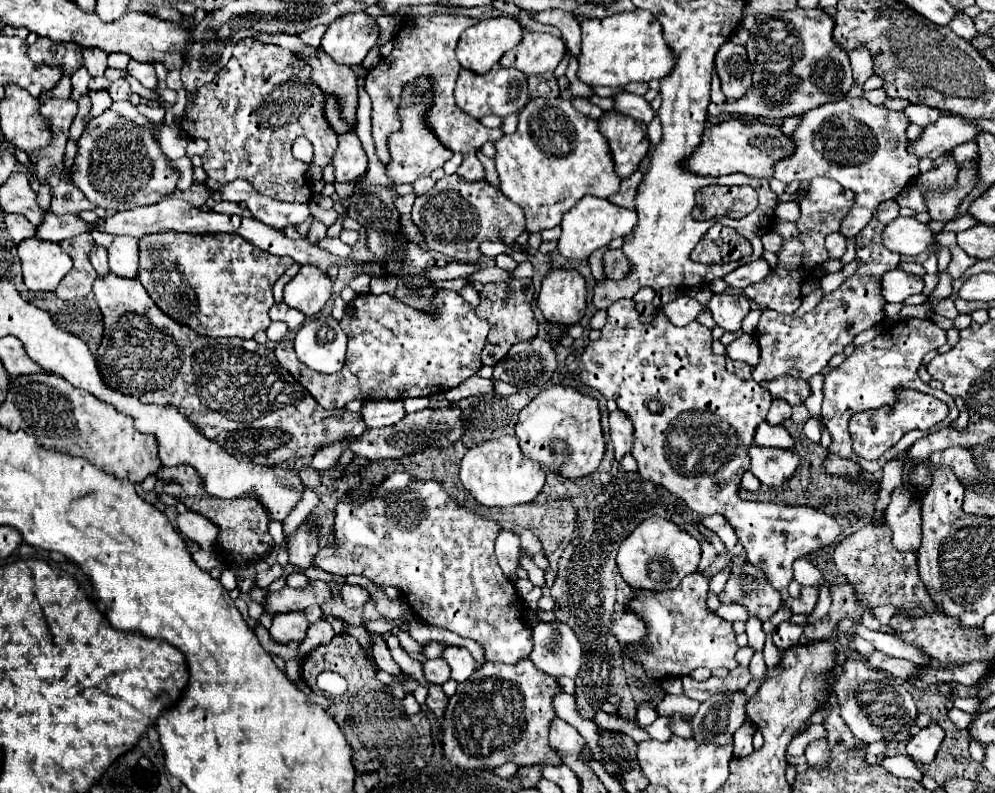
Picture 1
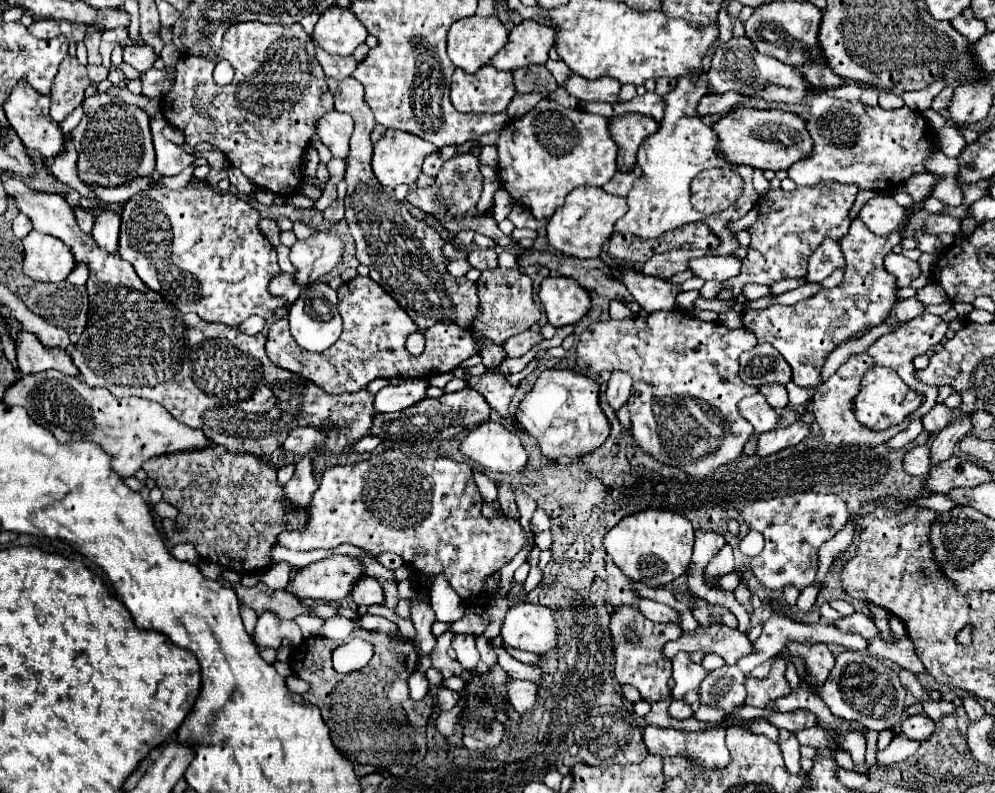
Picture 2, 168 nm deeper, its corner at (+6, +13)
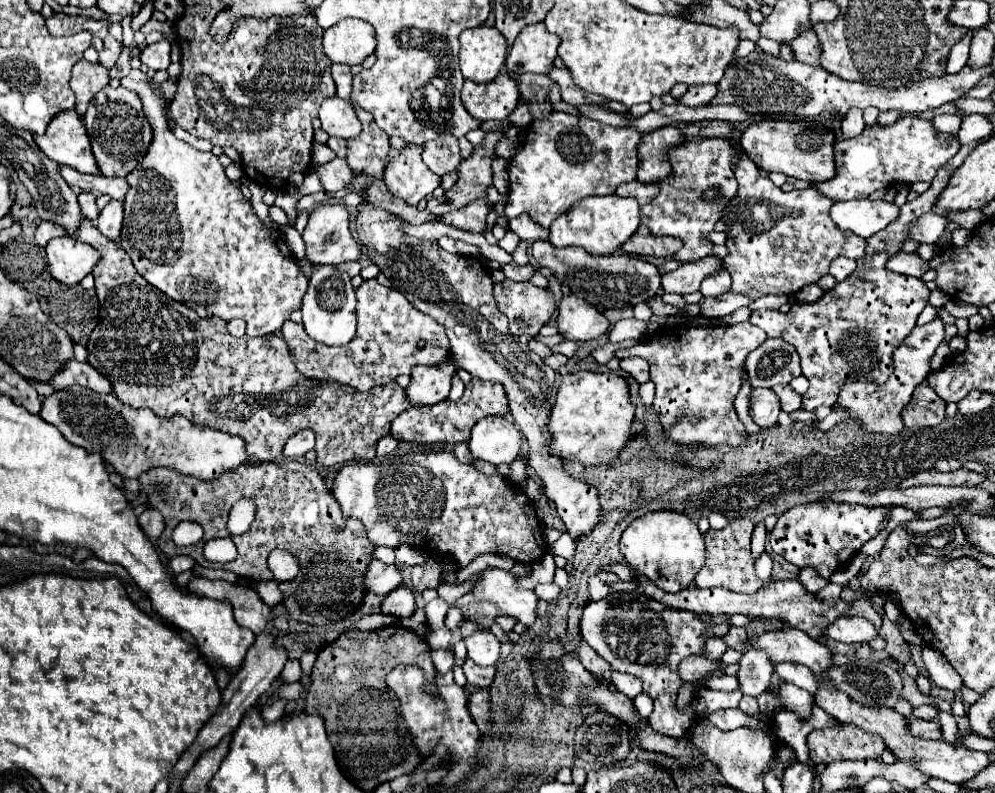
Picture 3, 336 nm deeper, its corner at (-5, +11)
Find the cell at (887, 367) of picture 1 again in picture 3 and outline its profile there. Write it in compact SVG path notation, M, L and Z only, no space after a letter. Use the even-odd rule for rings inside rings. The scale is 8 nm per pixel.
M939 316L925 326L915 326L913 332L903 340L903 344L899 344L899 348L893 354L895 372L891 374L889 382L885 382L885 384L875 384L875 382L843 384L839 390L837 404L833 408L849 410L851 418L857 420L865 432L895 436L897 432L901 432L905 428L903 420L901 420L901 412L905 410L909 400L913 400L913 392L915 392L917 384L921 384L921 380L925 380L925 376L929 374L929 370L931 370L929 360L943 340L945 340L945 322Z

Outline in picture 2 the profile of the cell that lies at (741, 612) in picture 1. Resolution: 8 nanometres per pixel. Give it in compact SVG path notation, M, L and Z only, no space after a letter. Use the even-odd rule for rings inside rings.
M740 568L740 570L732 570L732 572L724 574L722 580L720 580L720 582L722 582L720 588L724 588L724 590L734 590L734 588L740 584L742 574L744 574L744 568Z

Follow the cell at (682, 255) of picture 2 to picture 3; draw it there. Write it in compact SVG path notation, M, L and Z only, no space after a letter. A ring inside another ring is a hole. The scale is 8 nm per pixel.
M691 138L685 140L677 146L669 148L669 162L671 162L671 174L667 178L661 180L661 190L659 196L653 198L649 204L641 206L641 224L645 224L655 236L679 236L683 240L683 248L673 256L677 262L689 262L689 260L697 260L703 256L713 254L713 242L707 240L703 234L705 232L713 232L715 222L723 216L719 208L719 204L705 204L703 202L703 190L707 190L713 184L719 184L721 188L727 190L727 198L721 200L729 200L729 196L737 194L737 180L733 176L733 152L729 152L729 140L725 138Z

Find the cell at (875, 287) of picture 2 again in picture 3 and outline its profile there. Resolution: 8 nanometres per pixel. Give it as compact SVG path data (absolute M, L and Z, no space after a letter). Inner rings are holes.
M975 144L961 146L961 150L937 172L931 188L911 202L905 202L901 216L883 232L877 232L867 240L865 256L857 262L857 270L833 290L825 292L817 302L793 302L787 314L779 310L755 310L749 322L763 328L767 338L783 338L791 342L803 366L803 376L809 380L809 390L803 394L803 408L815 410L819 406L833 406L837 402L837 392L845 380L873 380L883 384L893 374L893 350L903 342L903 338L913 330L917 316L923 312L929 300L929 290L917 278L889 272L885 268L887 260L901 252L903 244L909 240L909 224L917 216L931 212L937 196L945 190L955 170L963 164Z

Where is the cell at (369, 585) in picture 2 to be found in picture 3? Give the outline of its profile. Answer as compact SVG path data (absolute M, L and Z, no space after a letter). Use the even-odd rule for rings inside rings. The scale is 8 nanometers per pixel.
M401 584L401 588L395 588L393 592L389 592L389 596L383 598L381 604L381 612L395 616L395 618L407 618L415 612L415 598L413 592Z

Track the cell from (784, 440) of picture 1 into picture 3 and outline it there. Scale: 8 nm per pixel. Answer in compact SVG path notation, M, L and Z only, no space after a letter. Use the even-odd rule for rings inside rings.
M753 388L751 392L751 408L749 414L753 422L761 428L771 428L777 426L777 416L781 412L779 398L773 390L769 388Z

